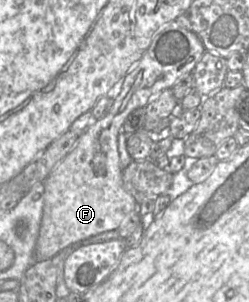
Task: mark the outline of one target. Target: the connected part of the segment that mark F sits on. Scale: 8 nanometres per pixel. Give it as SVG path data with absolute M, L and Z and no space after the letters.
M177 21L165 24L155 34L141 58L127 72L122 89L107 114L90 124L80 135L73 149L44 180L45 201L41 229L35 249L35 260L51 259L65 248L80 245L83 241L100 233L117 230L128 215L139 210L139 204L125 189L123 183L118 149L118 139L123 131L123 124L133 110L145 107L157 94L165 89L171 89L183 76L192 73L205 51L206 49L197 34L181 26Z

